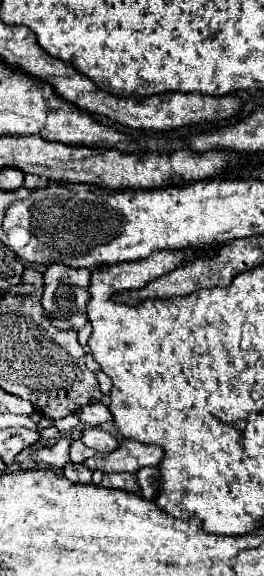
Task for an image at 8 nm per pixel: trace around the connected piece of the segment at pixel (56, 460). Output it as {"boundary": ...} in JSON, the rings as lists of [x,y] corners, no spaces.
{"boundary":[[[74,431],[72,435],[68,437],[62,437],[56,445],[52,447],[42,447],[38,449],[32,457],[36,463],[40,465],[50,465],[50,467],[64,467],[68,463],[68,449],[72,445],[72,441],[80,439],[82,437],[82,431]]]}

